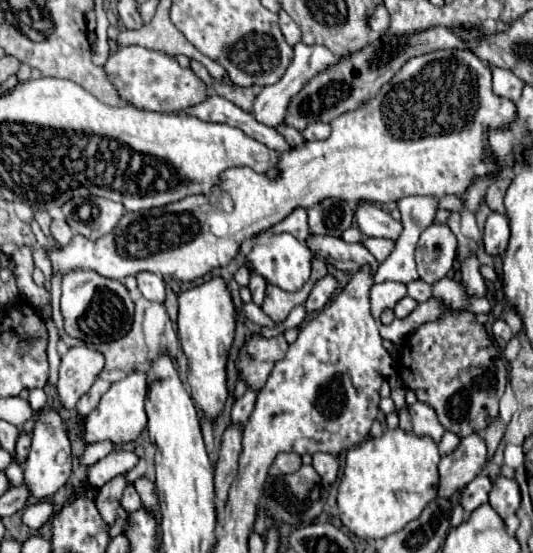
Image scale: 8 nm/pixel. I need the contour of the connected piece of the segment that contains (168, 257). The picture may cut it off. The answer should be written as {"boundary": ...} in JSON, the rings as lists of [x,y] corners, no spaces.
{"boundary":[[[437,50],[407,62],[369,104],[335,118],[327,140],[307,142],[303,148],[293,148],[291,154],[281,154],[275,178],[257,174],[251,168],[225,170],[209,196],[191,194],[161,208],[127,212],[111,234],[97,240],[77,234],[67,246],[49,250],[47,256],[53,264],[53,272],[61,276],[71,270],[95,270],[105,278],[123,280],[139,272],[153,272],[173,280],[193,282],[215,268],[227,266],[237,256],[241,238],[245,242],[255,234],[273,228],[291,214],[291,210],[299,206],[311,208],[323,198],[339,198],[345,202],[357,202],[359,198],[371,202],[397,202],[413,194],[437,198],[447,194],[461,196],[475,176],[493,170],[487,150],[487,130],[511,124],[513,120],[515,104],[493,94],[491,70],[487,64],[469,50]]]}

